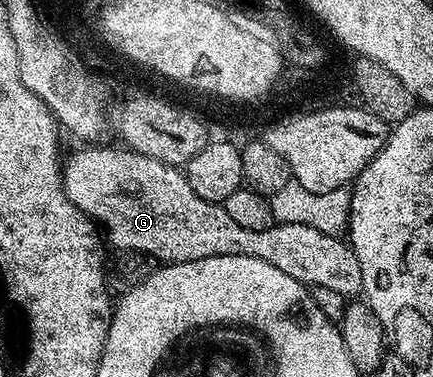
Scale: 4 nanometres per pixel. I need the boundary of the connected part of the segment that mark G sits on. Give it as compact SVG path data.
M109 144L90 145L81 149L85 150L64 163L65 194L83 213L99 224L107 235L110 247L118 246L121 252L143 254L161 264L203 260L211 256L255 256L259 260L267 260L267 264L275 264L279 272L295 276L295 280L310 288L331 288L331 292L346 296L362 293L361 262L348 241L338 235L319 232L319 228L294 222L277 222L271 228L262 230L242 228L240 224L235 224L235 220L231 220L231 216L227 216L224 205L195 196L191 184L176 166L136 154L130 148L112 150Z

